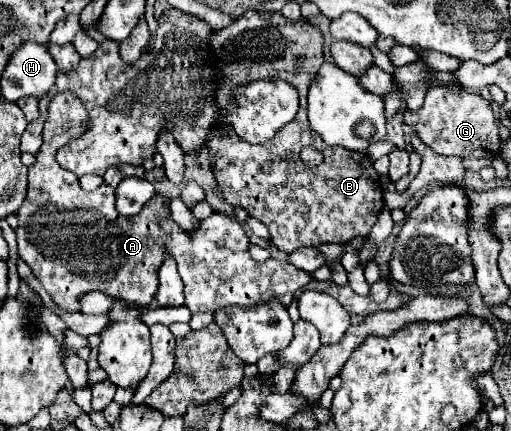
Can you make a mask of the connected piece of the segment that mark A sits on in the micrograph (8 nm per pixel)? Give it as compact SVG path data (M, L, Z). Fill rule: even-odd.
M60 92L52 98L48 106L48 118L44 122L44 144L40 152L36 154L36 164L28 168L28 196L24 204L18 210L18 228L16 228L16 240L18 240L18 256L32 268L34 276L42 282L54 304L66 312L80 312L80 296L92 290L100 290L108 296L120 298L128 304L136 306L148 306L158 290L158 270L164 262L164 256L172 256L178 264L180 278L184 282L186 292L186 308L196 312L216 312L224 306L244 306L250 308L260 302L268 300L280 300L286 308L290 306L294 294L304 288L312 274L298 270L290 262L280 262L274 258L268 258L266 262L256 262L248 254L250 240L244 232L244 226L228 218L224 214L212 214L206 220L200 220L198 228L192 232L182 230L174 220L170 212L170 198L162 194L154 194L152 200L142 208L136 216L120 216L116 212L116 196L114 188L102 184L94 192L82 190L76 174L60 168L56 164L56 152L62 148L62 144L76 140L76 136L82 136L88 128L88 110L84 104L72 96L72 92ZM32 188L36 188L36 204L52 204L52 208L32 208Z

